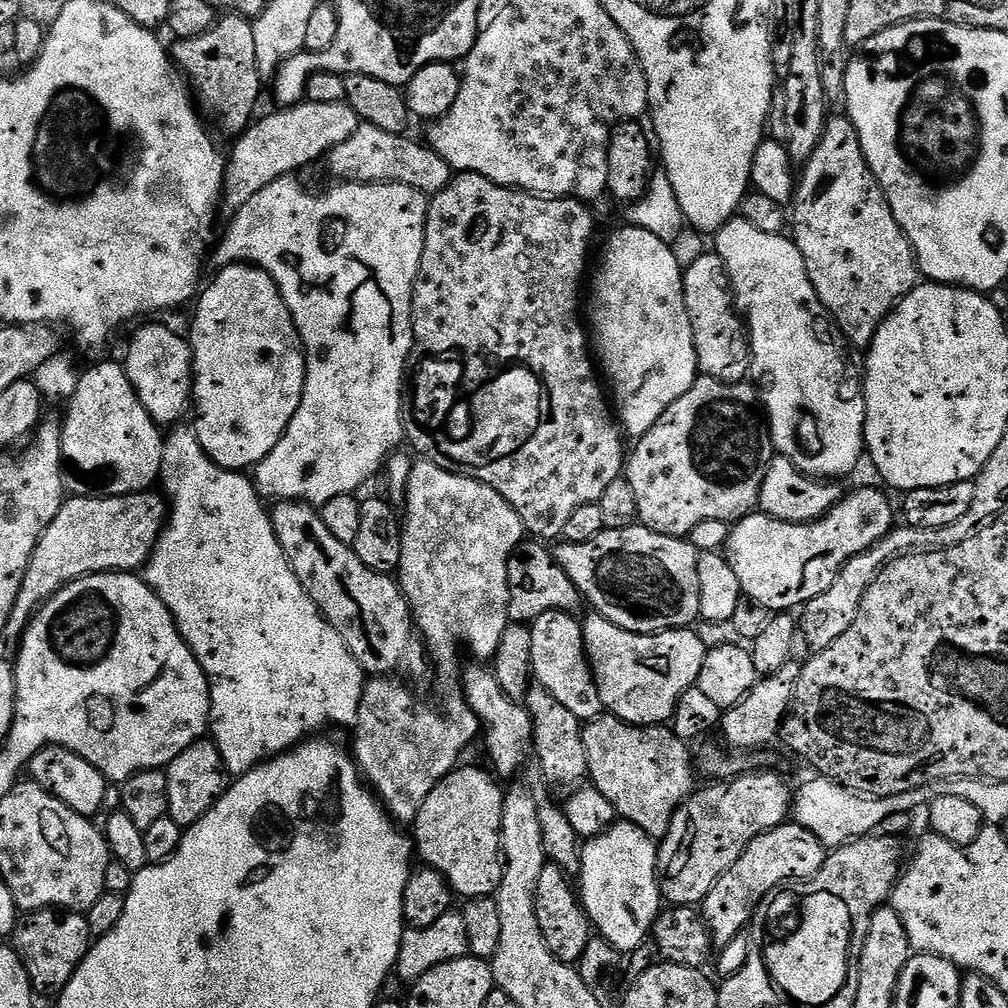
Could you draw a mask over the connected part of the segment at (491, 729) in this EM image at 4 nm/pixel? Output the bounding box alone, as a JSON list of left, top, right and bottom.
[462,662,534,776]

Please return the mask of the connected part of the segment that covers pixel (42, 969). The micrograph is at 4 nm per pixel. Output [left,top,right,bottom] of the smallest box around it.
[14,908,94,997]

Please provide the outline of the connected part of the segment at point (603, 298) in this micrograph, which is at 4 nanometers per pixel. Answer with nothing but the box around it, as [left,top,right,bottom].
[586,226,698,438]

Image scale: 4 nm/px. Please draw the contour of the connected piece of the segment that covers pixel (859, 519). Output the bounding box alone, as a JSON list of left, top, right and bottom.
[726,488,892,614]

